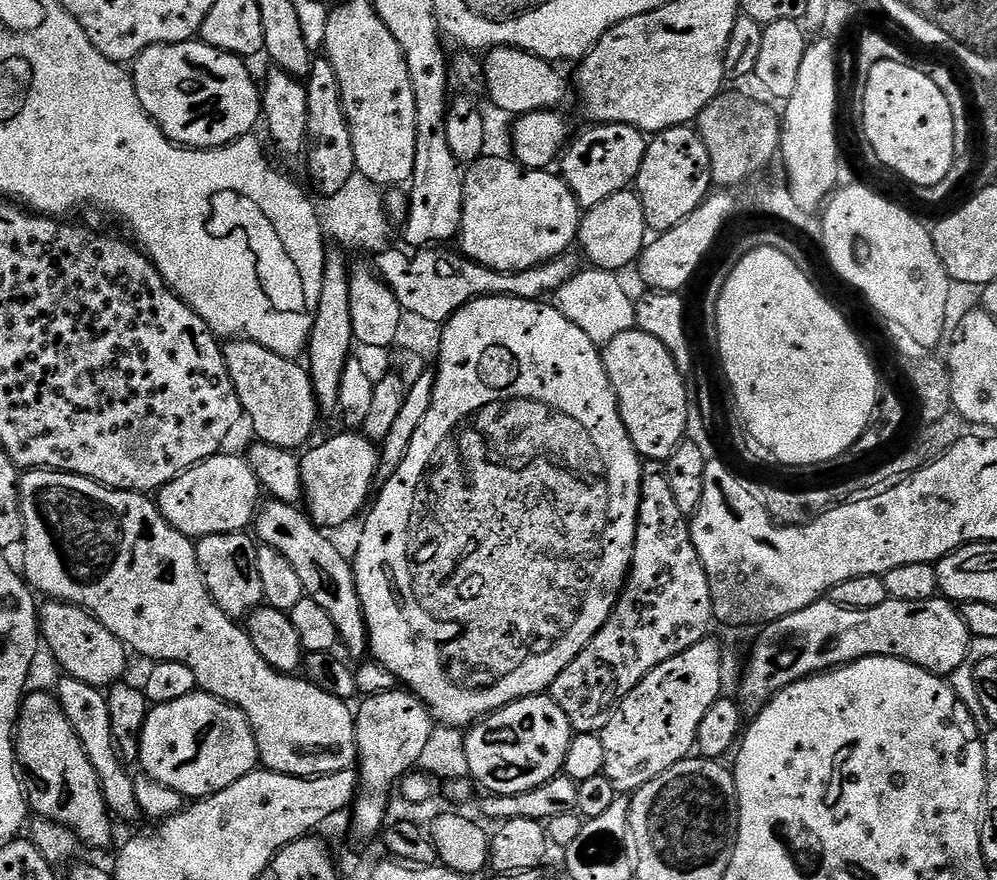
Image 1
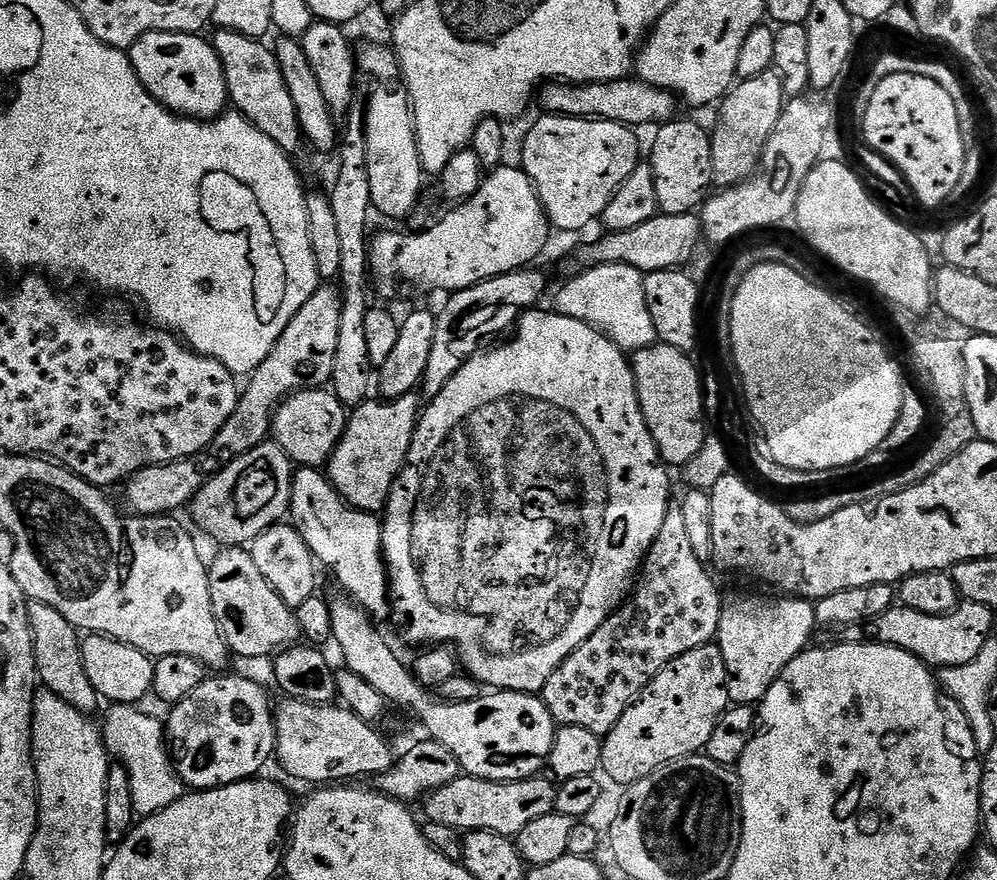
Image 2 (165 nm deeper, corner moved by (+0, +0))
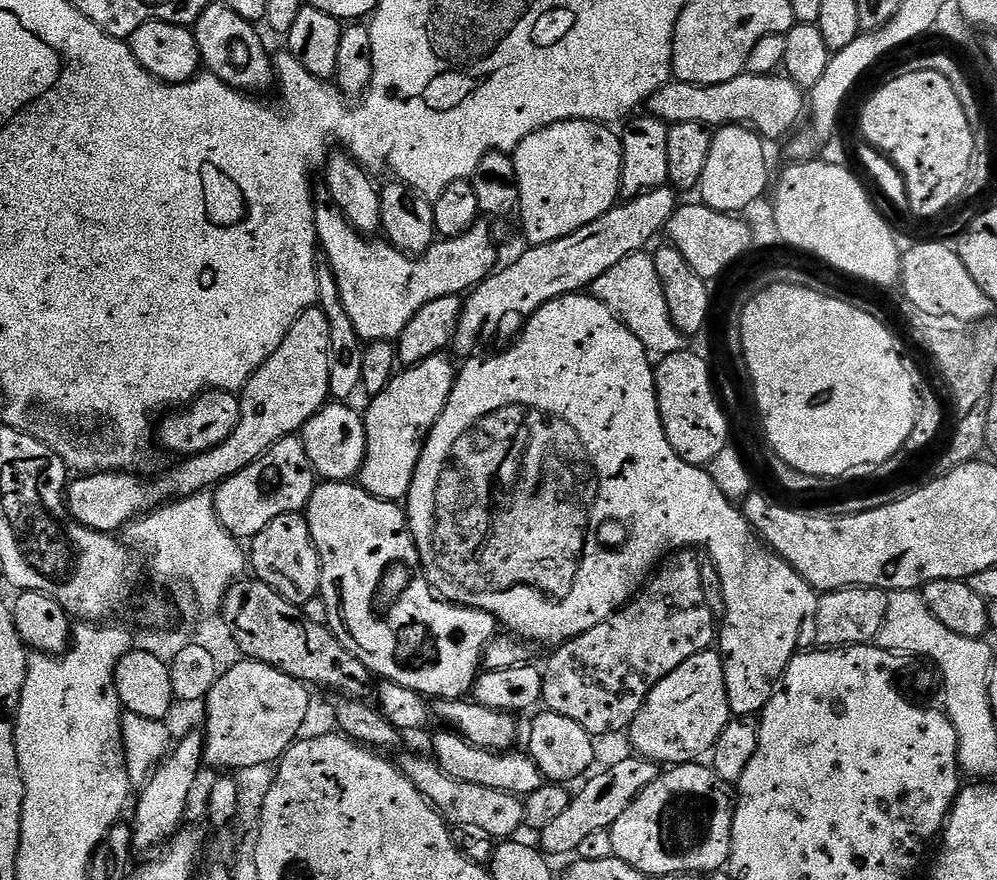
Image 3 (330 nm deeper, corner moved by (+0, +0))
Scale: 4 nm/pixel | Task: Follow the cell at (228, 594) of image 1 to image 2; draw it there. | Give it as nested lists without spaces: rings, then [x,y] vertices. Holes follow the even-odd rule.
[[[224,546],[219,551],[208,564],[210,602],[229,649],[248,660],[260,660],[263,656],[275,657],[281,649],[301,643],[295,611],[288,608],[286,602],[278,598],[274,586],[262,578],[251,551],[244,546]]]

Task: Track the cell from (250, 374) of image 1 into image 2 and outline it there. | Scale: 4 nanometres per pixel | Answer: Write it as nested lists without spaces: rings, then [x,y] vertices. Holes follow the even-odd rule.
[[[327,387],[307,388],[288,396],[277,408],[270,436],[292,459],[293,465],[323,469],[344,437],[349,415],[349,409]]]

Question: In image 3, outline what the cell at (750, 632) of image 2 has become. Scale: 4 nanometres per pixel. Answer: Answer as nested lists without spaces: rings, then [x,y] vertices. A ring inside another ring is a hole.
[[[569,294],[546,302],[546,306],[539,308],[507,350],[483,358],[472,358],[465,364],[468,365],[456,373],[446,410],[442,410],[434,430],[430,430],[424,440],[422,458],[418,458],[418,466],[406,497],[408,528],[412,531],[420,565],[424,567],[424,577],[432,591],[451,604],[463,604],[466,608],[477,608],[490,614],[503,627],[505,624],[508,627],[505,629],[511,635],[525,642],[559,646],[566,640],[576,639],[586,630],[594,630],[598,622],[609,620],[643,589],[654,569],[669,553],[692,550],[697,547],[695,544],[701,544],[722,578],[726,598],[726,615],[718,632],[718,651],[720,659],[724,661],[726,694],[732,716],[756,716],[763,713],[788,663],[801,650],[811,649],[816,644],[820,596],[815,588],[808,585],[806,578],[802,578],[802,574],[794,571],[753,532],[752,524],[744,517],[743,511],[726,494],[722,494],[722,490],[718,490],[708,471],[674,454],[674,446],[670,446],[666,438],[658,410],[654,364],[642,342],[638,342],[638,338],[634,338],[623,322],[595,296]]]

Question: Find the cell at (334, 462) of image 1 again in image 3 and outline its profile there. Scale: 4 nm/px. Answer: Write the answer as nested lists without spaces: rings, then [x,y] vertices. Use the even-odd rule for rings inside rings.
[[[441,354],[426,358],[421,364],[413,364],[397,371],[392,381],[377,396],[367,402],[368,409],[363,409],[362,415],[366,426],[366,458],[360,467],[358,483],[374,498],[400,502],[407,497],[410,482],[414,478],[414,470],[418,466],[418,458],[422,458],[424,440],[430,430],[438,422],[442,410],[446,410],[446,402],[452,393],[456,381],[457,365],[447,360],[447,355]]]

